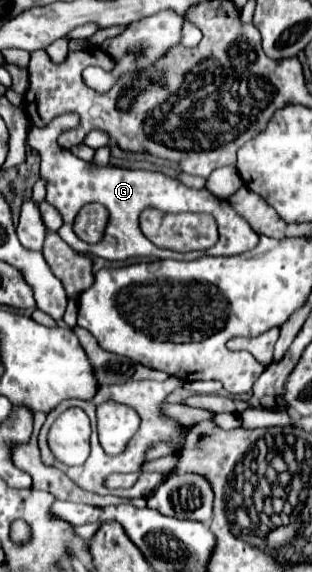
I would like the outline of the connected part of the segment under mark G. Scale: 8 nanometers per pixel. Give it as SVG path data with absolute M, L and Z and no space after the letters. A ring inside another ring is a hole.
M67 113L53 119L47 128L29 128L29 144L35 148L41 156L41 176L47 180L47 196L45 200L53 204L61 216L63 226L59 228L59 236L79 254L93 254L105 260L127 260L127 258L157 258L157 260L195 260L201 256L229 256L229 254L241 254L251 248L255 248L259 236L251 230L245 218L237 216L233 208L229 208L229 202L213 196L207 188L195 190L181 184L177 178L171 178L163 172L153 170L125 170L119 166L97 166L89 164L77 156L73 156L70 150L61 148L57 144L57 137L65 130L76 128L79 125L79 116L75 113ZM99 202L109 210L109 226L105 228L105 236L97 244L85 244L81 242L73 232L73 220L77 212L83 208L83 204ZM145 208L157 208L167 214L179 214L179 212L211 212L219 226L219 242L209 250L199 252L173 252L165 248L157 248L153 242L145 238L145 234L139 228L139 216Z

